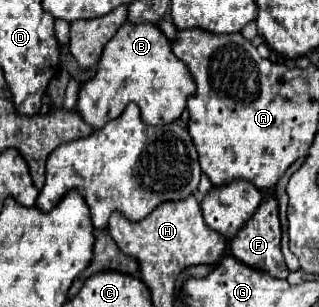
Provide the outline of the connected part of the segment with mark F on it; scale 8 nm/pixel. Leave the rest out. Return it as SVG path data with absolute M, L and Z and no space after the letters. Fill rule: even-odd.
M272 194L264 196L264 202L260 204L260 208L256 210L256 214L246 222L246 226L242 228L242 232L238 232L238 236L230 242L232 248L232 256L238 258L242 264L266 272L274 278L286 278L288 276L288 268L284 264L284 256L280 250L280 220L278 220L278 202Z

